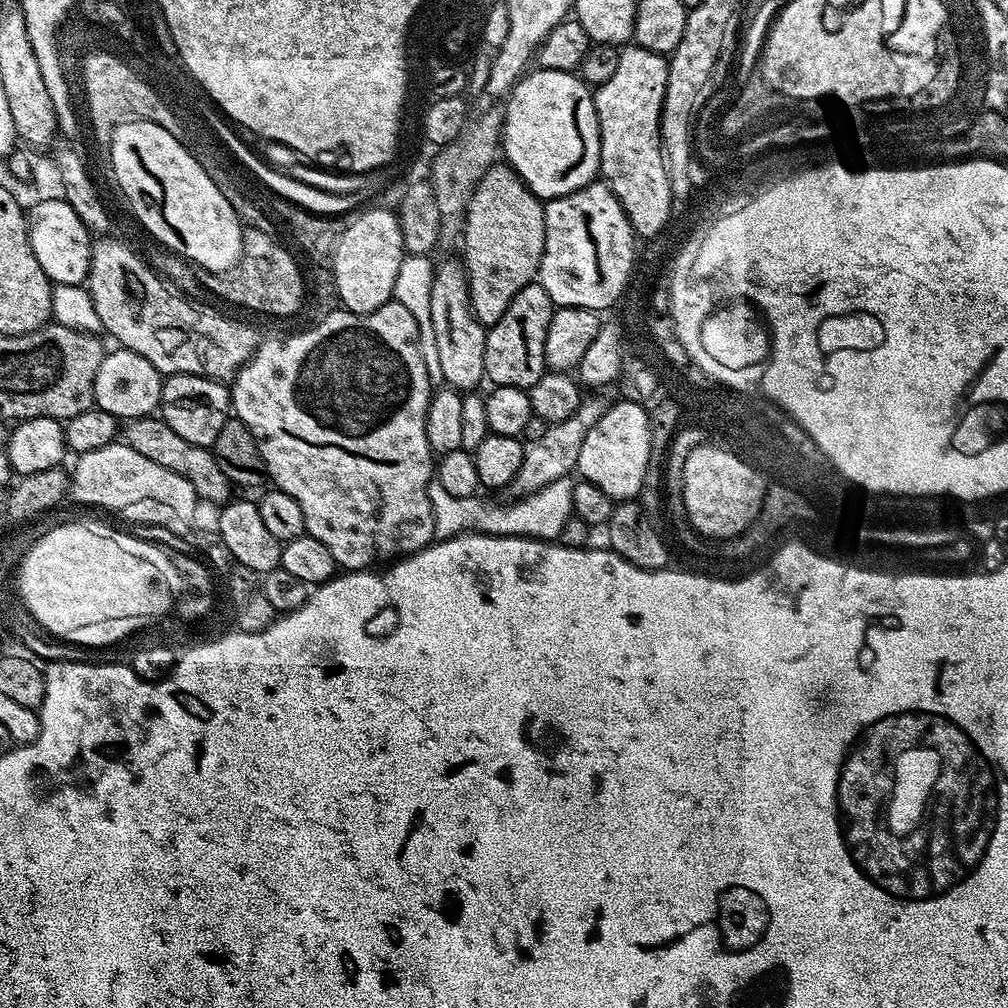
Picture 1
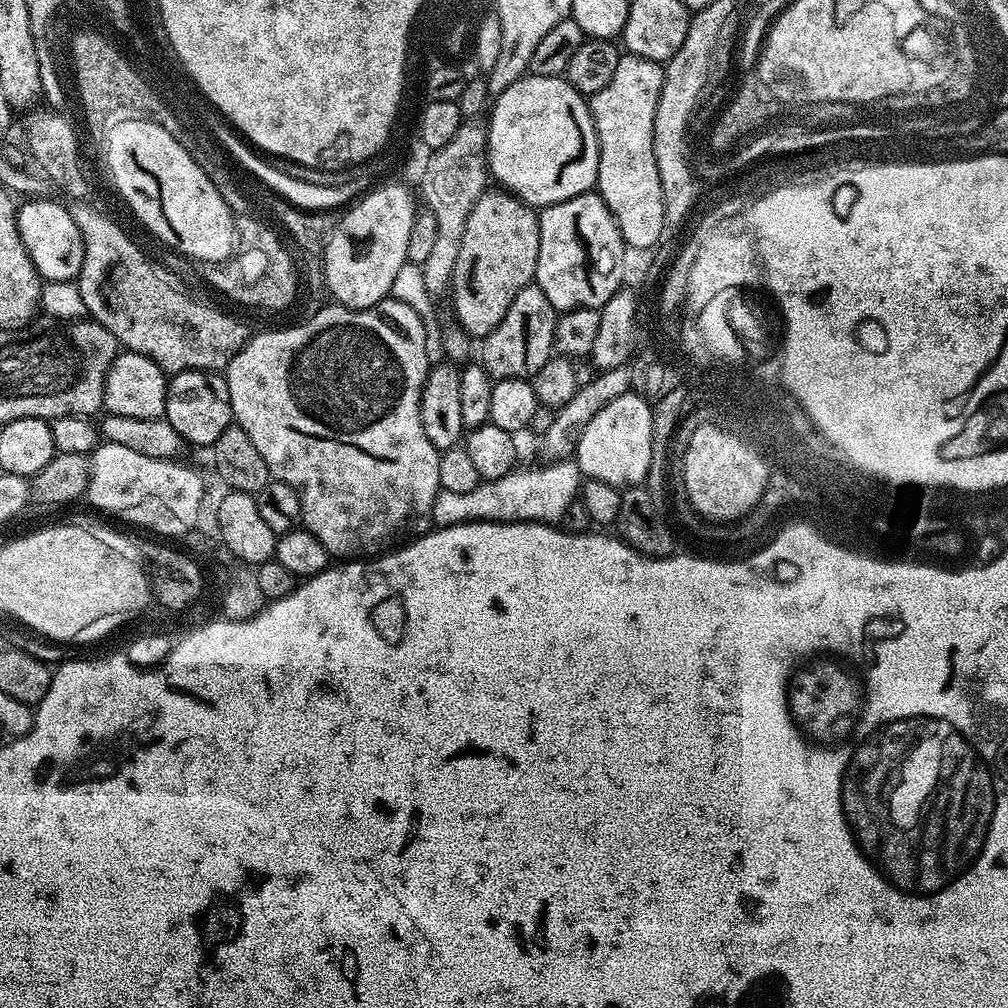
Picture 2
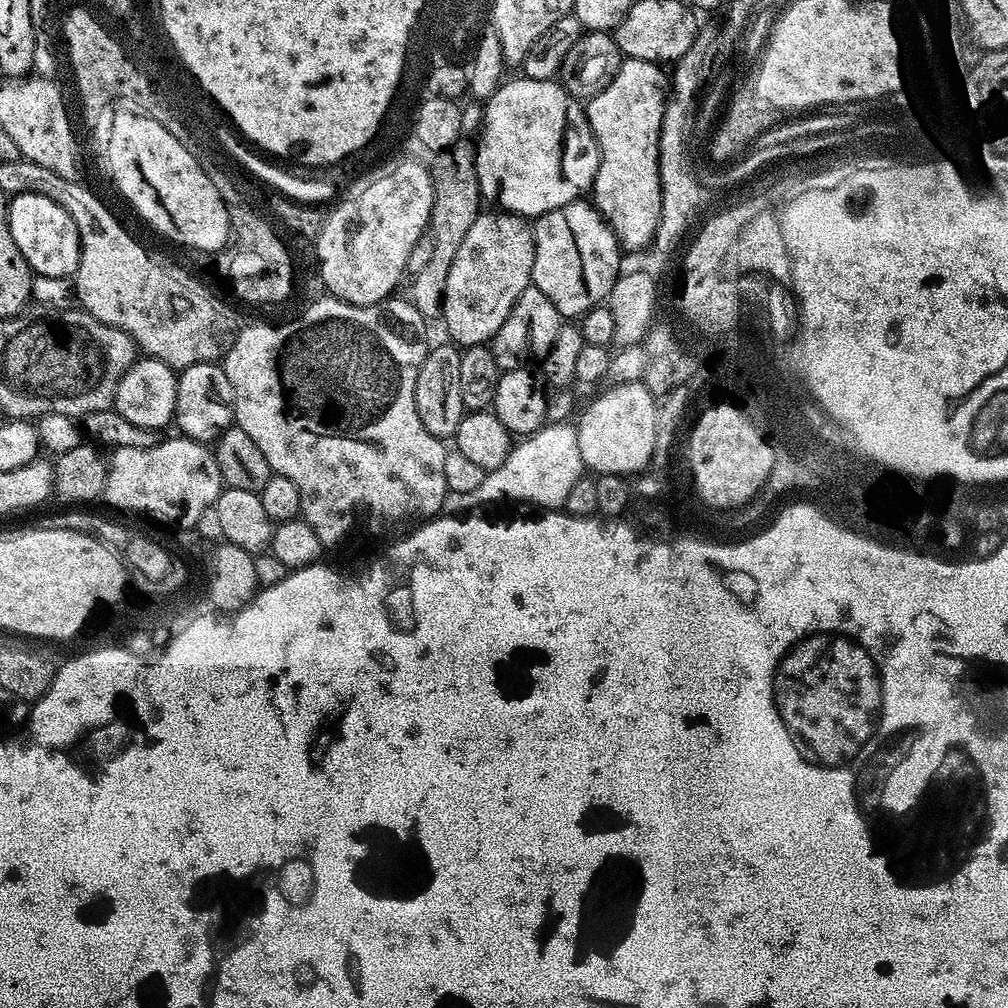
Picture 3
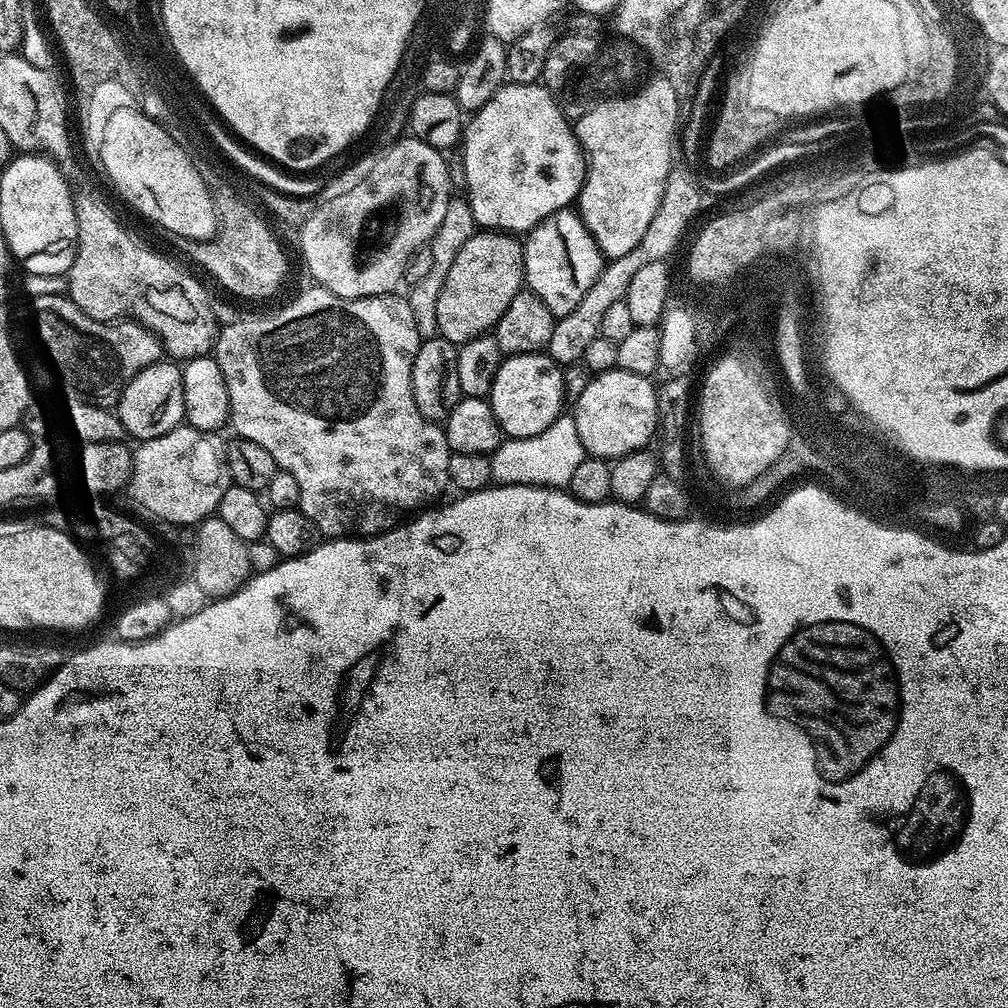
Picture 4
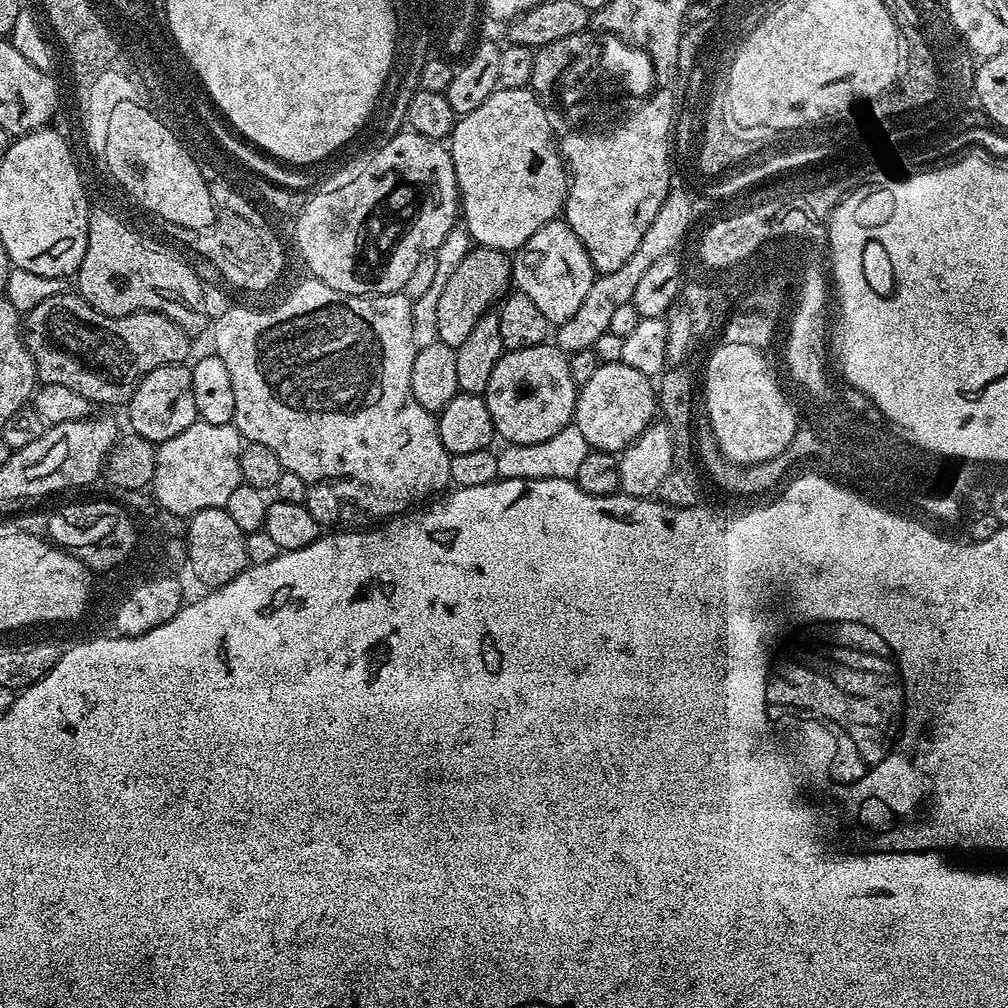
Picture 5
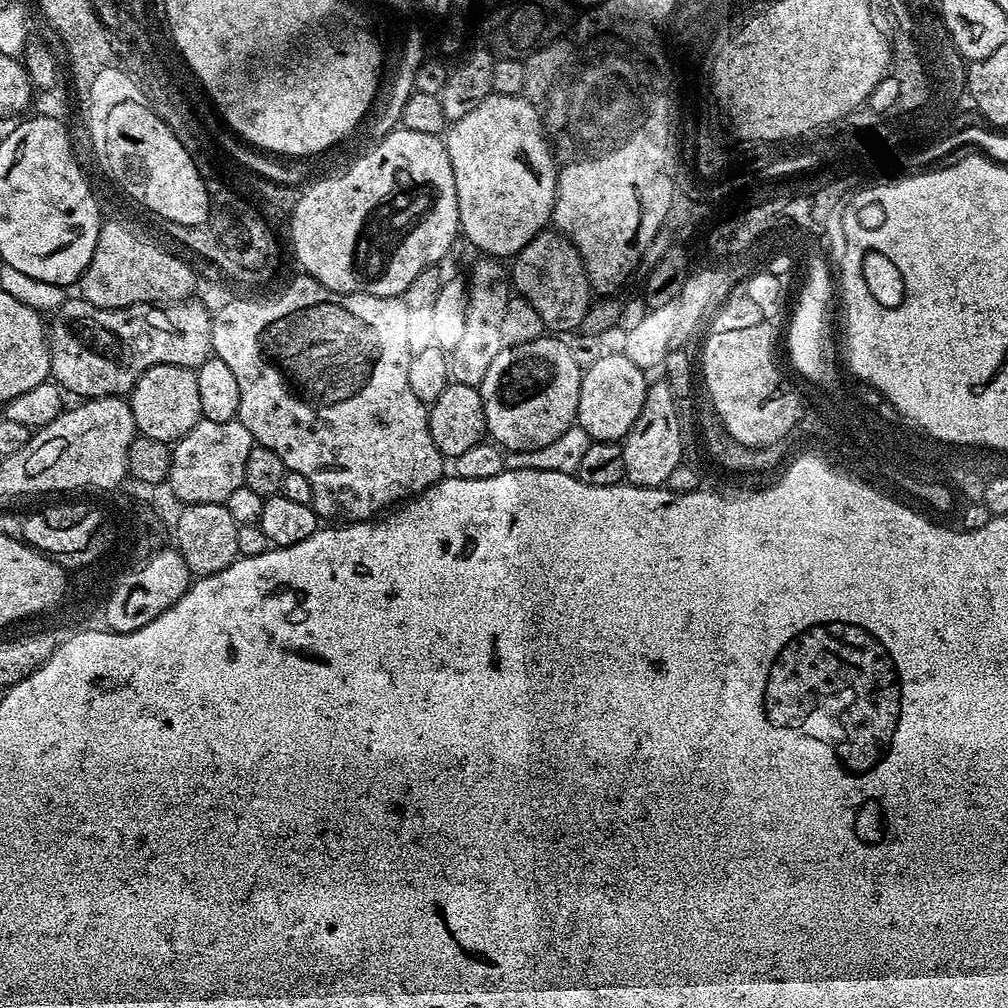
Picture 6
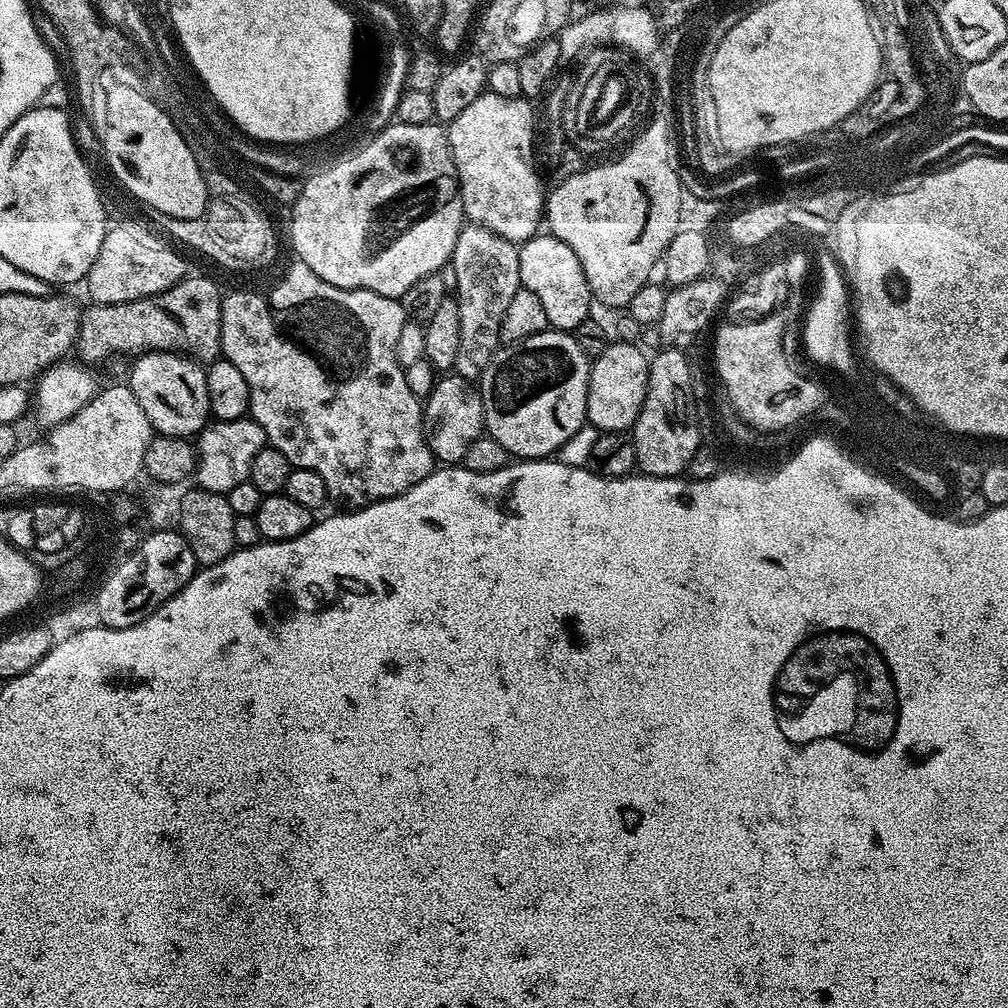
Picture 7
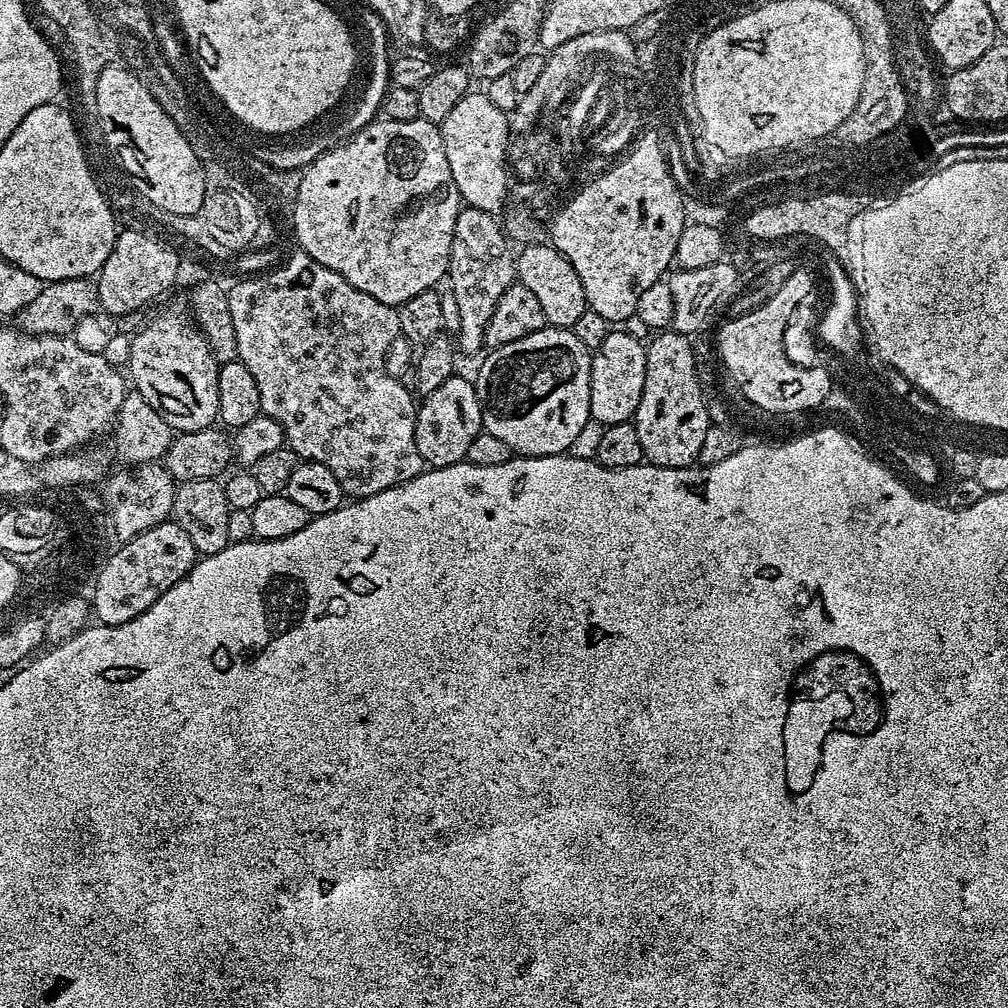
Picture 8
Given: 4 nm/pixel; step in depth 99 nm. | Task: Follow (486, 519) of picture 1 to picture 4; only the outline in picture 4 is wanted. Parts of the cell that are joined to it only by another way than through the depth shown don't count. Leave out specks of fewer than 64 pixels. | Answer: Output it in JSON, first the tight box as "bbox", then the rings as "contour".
{"bbox":[492,414,585,489],"contour":[[[562,414],[542,434],[514,440],[505,439],[497,452],[492,453],[492,478],[497,485],[532,484],[535,488],[563,489],[569,482],[578,462],[585,458],[582,438],[578,438],[575,419]]]}

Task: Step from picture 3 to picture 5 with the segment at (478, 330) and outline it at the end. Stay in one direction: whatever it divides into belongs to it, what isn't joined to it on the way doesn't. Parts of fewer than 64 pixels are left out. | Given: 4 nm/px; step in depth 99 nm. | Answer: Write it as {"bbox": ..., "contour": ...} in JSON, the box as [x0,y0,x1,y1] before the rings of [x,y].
{"bbox":[436,247,512,349],"contour":[[[473,247],[472,251],[466,254],[466,258],[458,262],[458,270],[450,274],[446,282],[446,290],[442,290],[442,298],[438,298],[436,339],[446,346],[458,349],[470,337],[472,328],[481,323],[480,315],[492,303],[495,305],[509,291],[511,284],[512,260],[509,253],[500,252],[496,248]]]}

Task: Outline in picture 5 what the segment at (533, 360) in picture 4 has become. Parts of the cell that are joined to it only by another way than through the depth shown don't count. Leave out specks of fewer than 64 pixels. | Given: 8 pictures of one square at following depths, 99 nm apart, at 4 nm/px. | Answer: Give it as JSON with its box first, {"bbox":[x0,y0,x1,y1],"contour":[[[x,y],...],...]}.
{"bbox":[482,343,578,445],"contour":[[[551,343],[505,351],[490,374],[489,384],[482,393],[490,410],[495,435],[509,445],[546,442],[568,424],[573,423],[578,399],[578,385],[570,378],[568,356]]]}

